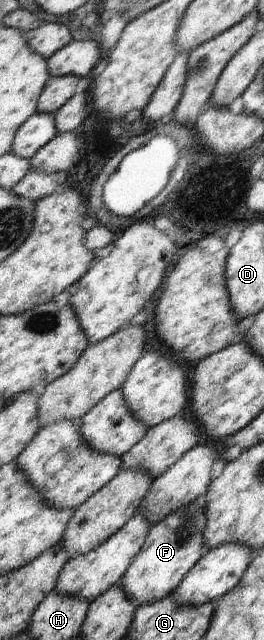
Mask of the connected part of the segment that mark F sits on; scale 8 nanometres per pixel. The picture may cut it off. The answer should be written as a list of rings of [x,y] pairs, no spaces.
[[[192,504],[181,507],[151,526],[140,553],[132,560],[132,565],[118,583],[127,598],[137,605],[142,605],[153,604],[170,596],[205,552],[205,523],[204,509],[196,508],[195,504]]]

